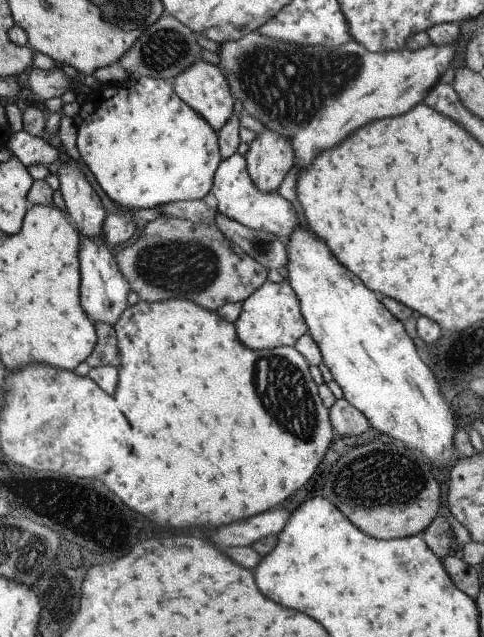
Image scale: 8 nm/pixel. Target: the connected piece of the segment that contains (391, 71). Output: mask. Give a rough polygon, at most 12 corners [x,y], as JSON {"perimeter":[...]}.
{"perimeter":[[254,30],[219,42],[232,97],[301,172],[423,103],[454,44],[372,53]]}

